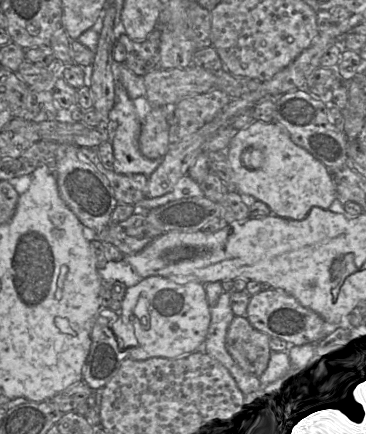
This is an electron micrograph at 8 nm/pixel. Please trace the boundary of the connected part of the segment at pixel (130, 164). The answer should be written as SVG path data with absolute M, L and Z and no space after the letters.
M120 81L115 83L115 103L118 128L111 139L114 154L113 171L119 174L150 176L162 163L163 157L148 159L139 149L141 122L133 100Z

